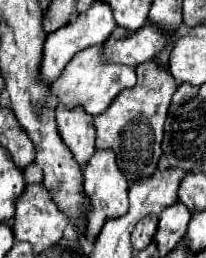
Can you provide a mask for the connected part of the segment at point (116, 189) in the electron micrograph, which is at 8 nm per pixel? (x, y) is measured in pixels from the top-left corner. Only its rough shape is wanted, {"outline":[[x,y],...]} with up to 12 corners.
{"outline":[[111,151],[83,167],[91,199],[85,237],[129,209],[129,185]]}

